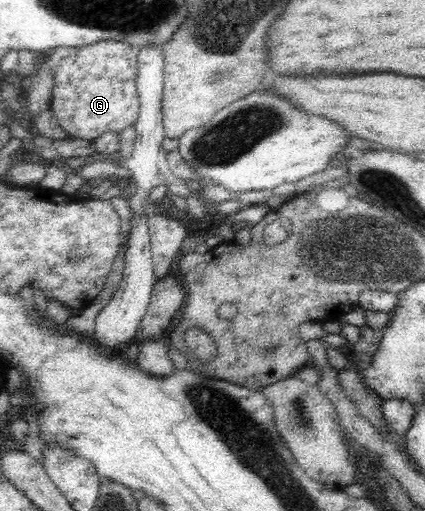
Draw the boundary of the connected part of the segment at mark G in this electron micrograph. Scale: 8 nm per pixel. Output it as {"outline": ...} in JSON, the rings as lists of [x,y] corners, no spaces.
{"outline":[[[100,40],[82,48],[58,47],[52,49],[45,59],[53,70],[50,110],[58,119],[62,131],[68,132],[72,139],[92,140],[94,143],[104,132],[122,133],[136,125],[141,110],[135,83],[138,55],[129,44],[117,40]]]}

